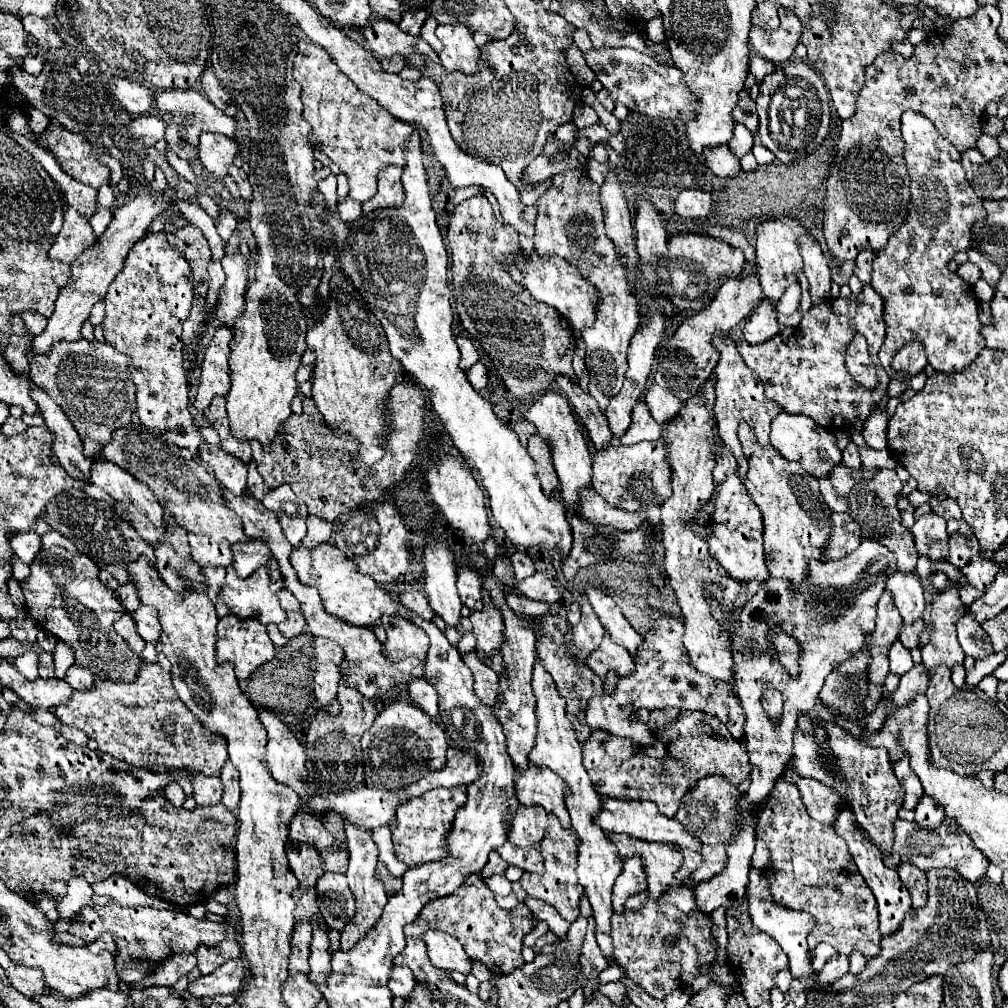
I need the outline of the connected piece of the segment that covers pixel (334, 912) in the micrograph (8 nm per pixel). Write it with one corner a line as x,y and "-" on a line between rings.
327,871
321,879
317,879
315,891
321,915
331,925
331,929
341,931
355,911
355,899
345,875

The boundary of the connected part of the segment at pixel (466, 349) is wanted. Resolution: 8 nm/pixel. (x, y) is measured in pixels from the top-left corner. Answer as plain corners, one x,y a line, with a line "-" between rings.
463,335
457,337
457,345
459,345
459,351
461,351
461,369
465,371
465,369
469,369
471,365
475,365
479,361
479,353
477,353
473,341
463,337

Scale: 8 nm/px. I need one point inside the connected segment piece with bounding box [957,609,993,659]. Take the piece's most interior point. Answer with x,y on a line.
970,633

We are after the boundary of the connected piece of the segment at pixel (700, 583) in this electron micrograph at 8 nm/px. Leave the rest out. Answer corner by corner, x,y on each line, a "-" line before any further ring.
695,395
687,401
683,413
671,421
665,427
665,441
667,445
667,457
673,469
671,485
673,495
663,503
661,509
661,523
663,523
663,543
665,543
665,571
669,577
669,583
675,591
677,605
681,607
681,615
685,619
685,635
683,645
689,651
691,665
699,669
699,673
729,683
733,681
733,657
731,649
727,649
727,633
719,629
719,621
715,621
711,613
711,605
707,603
707,597
715,597
723,609
743,609
743,605
749,601
753,591
757,589
751,585
747,591
735,585
727,571
715,561
709,553
709,545
703,537
695,533
693,527
689,527
697,513
701,513
701,505
705,505
713,491
713,477
711,471
715,467
713,459
713,417
709,411
703,409
703,397

